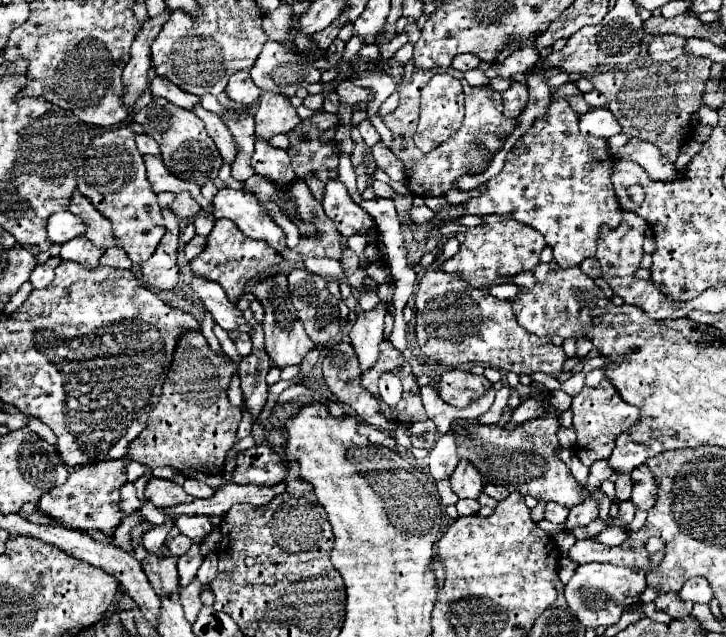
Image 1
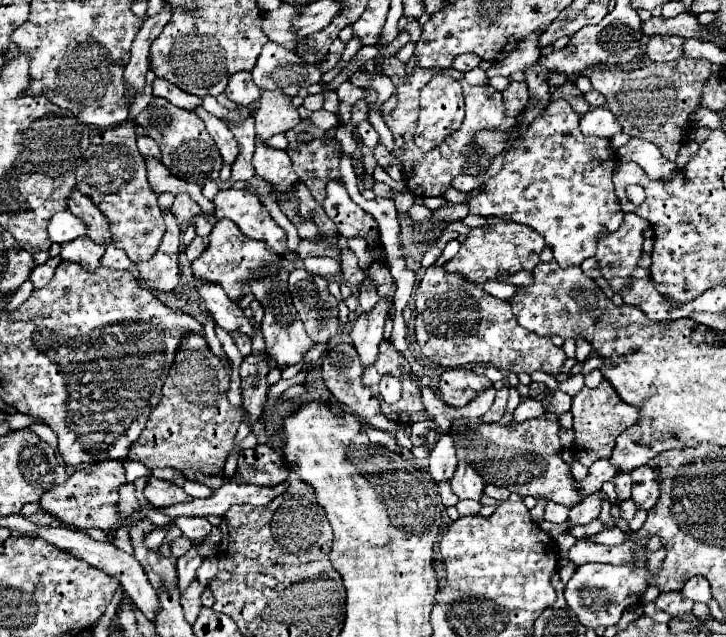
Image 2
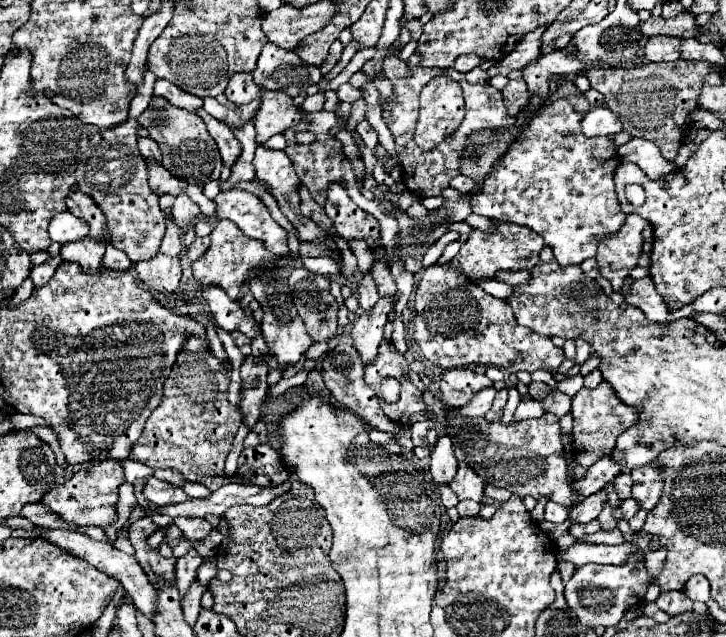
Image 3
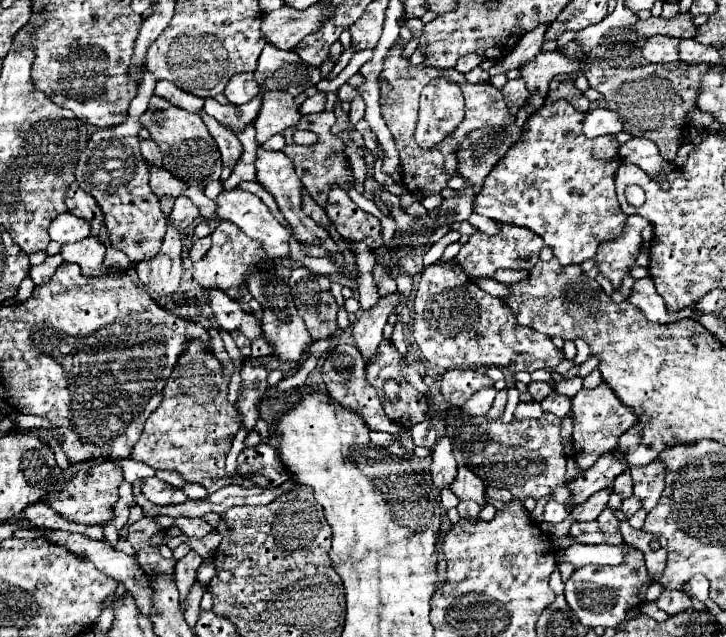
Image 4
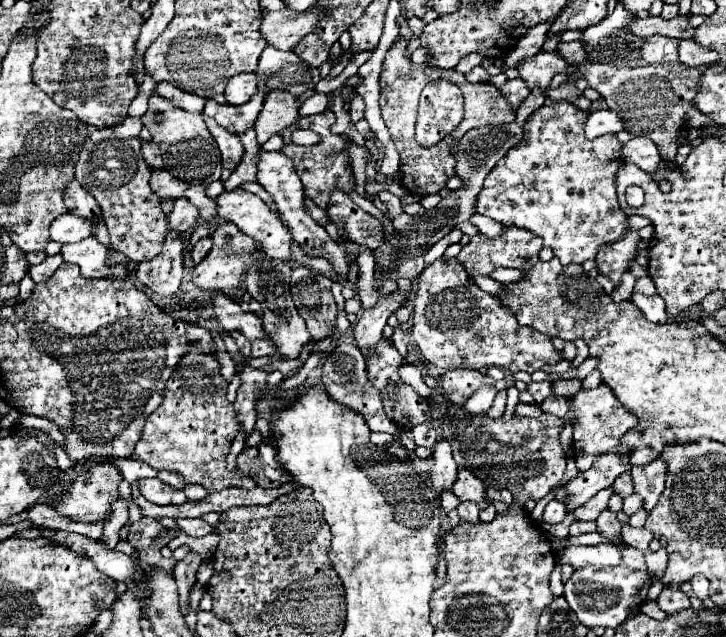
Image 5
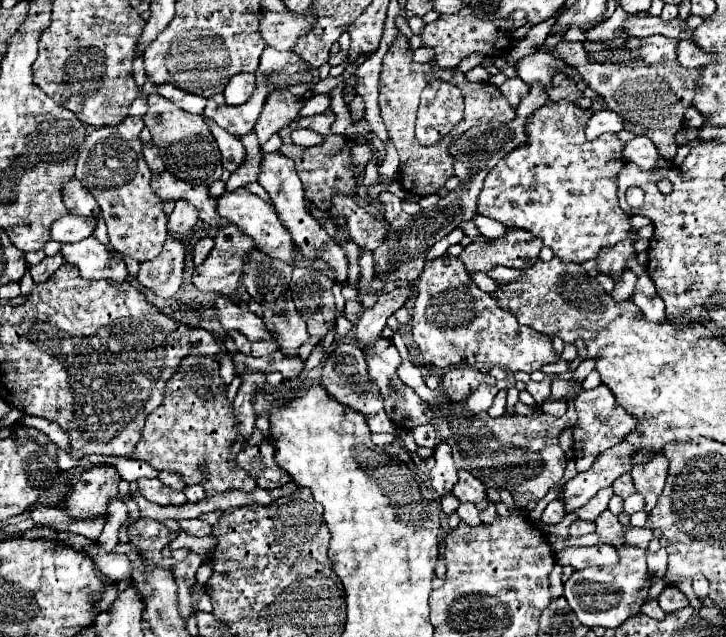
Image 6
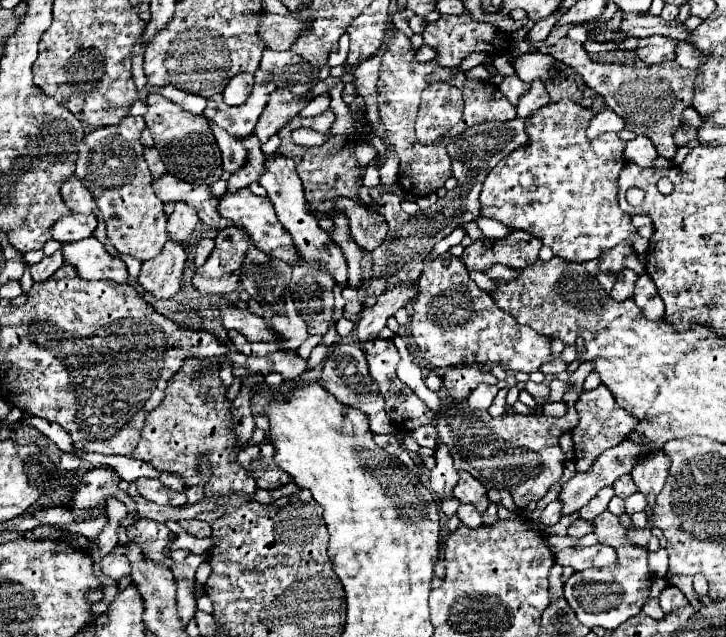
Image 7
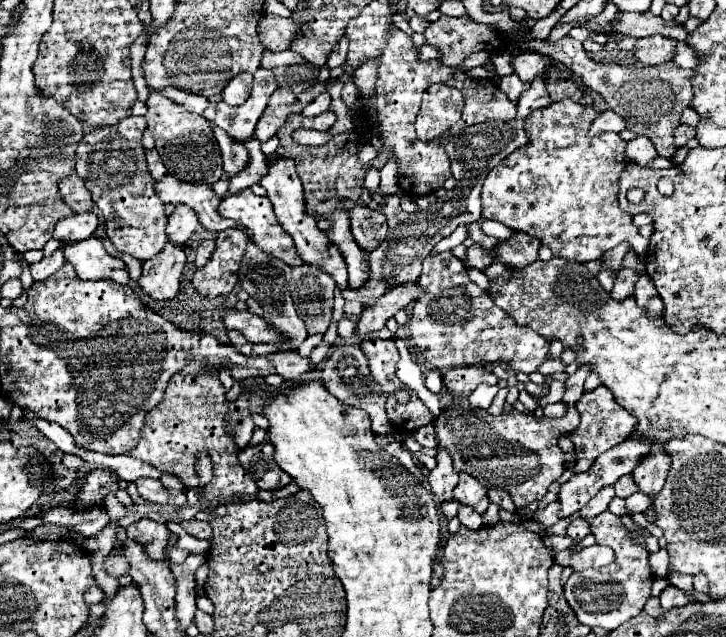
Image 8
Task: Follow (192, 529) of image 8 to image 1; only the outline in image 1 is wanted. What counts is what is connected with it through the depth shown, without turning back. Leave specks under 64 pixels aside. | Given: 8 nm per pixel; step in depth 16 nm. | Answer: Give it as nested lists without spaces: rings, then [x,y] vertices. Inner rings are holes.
[[[182,514],[182,516],[176,518],[176,526],[180,528],[182,534],[190,536],[192,540],[204,540],[204,536],[208,536],[210,530],[212,530],[212,524],[210,524],[208,516]]]

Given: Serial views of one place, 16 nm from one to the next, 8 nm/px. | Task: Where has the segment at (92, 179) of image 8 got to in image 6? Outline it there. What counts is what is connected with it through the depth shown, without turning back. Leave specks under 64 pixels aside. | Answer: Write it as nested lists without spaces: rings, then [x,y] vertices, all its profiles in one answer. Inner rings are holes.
[[[126,116],[124,122],[108,128],[98,128],[86,136],[80,146],[76,162],[76,178],[96,198],[102,218],[108,226],[110,244],[124,256],[144,262],[162,252],[166,240],[166,214],[162,212],[162,200],[150,188],[150,168],[142,158],[140,136],[144,122],[140,116]]]

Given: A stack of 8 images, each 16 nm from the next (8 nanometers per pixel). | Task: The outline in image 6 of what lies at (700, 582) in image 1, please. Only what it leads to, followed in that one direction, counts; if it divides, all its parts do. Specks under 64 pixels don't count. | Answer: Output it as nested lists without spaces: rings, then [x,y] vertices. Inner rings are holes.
[[[696,574],[696,576],[692,578],[692,588],[694,588],[694,594],[696,594],[700,600],[704,600],[704,598],[708,596],[708,580],[706,580],[704,576]]]

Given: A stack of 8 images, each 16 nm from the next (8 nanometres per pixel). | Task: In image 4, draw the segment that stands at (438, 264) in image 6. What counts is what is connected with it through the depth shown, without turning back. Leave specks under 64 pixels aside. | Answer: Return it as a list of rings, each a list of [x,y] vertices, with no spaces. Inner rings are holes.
[[[436,262],[424,268],[418,282],[416,298],[414,298],[412,322],[414,322],[416,344],[420,346],[424,358],[436,364],[438,368],[444,366],[442,358],[450,358],[450,360],[456,358],[456,368],[458,368],[458,360],[480,360],[478,362],[480,366],[500,366],[500,368],[506,368],[508,372],[520,372],[520,370],[534,372],[540,368],[556,368],[564,360],[562,350],[558,350],[548,336],[520,326],[512,310],[508,308],[508,304],[480,290],[478,284],[472,284],[472,280],[468,280],[468,276],[460,272],[460,268],[452,268],[452,262],[446,262],[446,264]]]

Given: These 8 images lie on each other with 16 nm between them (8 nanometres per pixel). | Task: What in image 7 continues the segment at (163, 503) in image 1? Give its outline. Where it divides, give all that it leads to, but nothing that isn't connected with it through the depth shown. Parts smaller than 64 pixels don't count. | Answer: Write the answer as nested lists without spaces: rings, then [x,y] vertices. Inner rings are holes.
[[[138,478],[136,484],[138,484],[140,496],[144,496],[150,502],[172,504],[172,506],[184,506],[186,504],[184,492],[176,492],[176,490],[164,486],[158,478]]]

